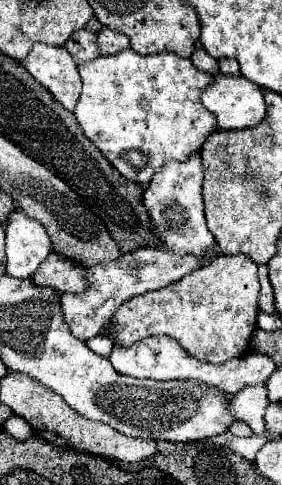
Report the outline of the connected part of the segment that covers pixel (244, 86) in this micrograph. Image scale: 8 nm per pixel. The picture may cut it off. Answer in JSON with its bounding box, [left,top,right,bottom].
[202,73,266,129]

